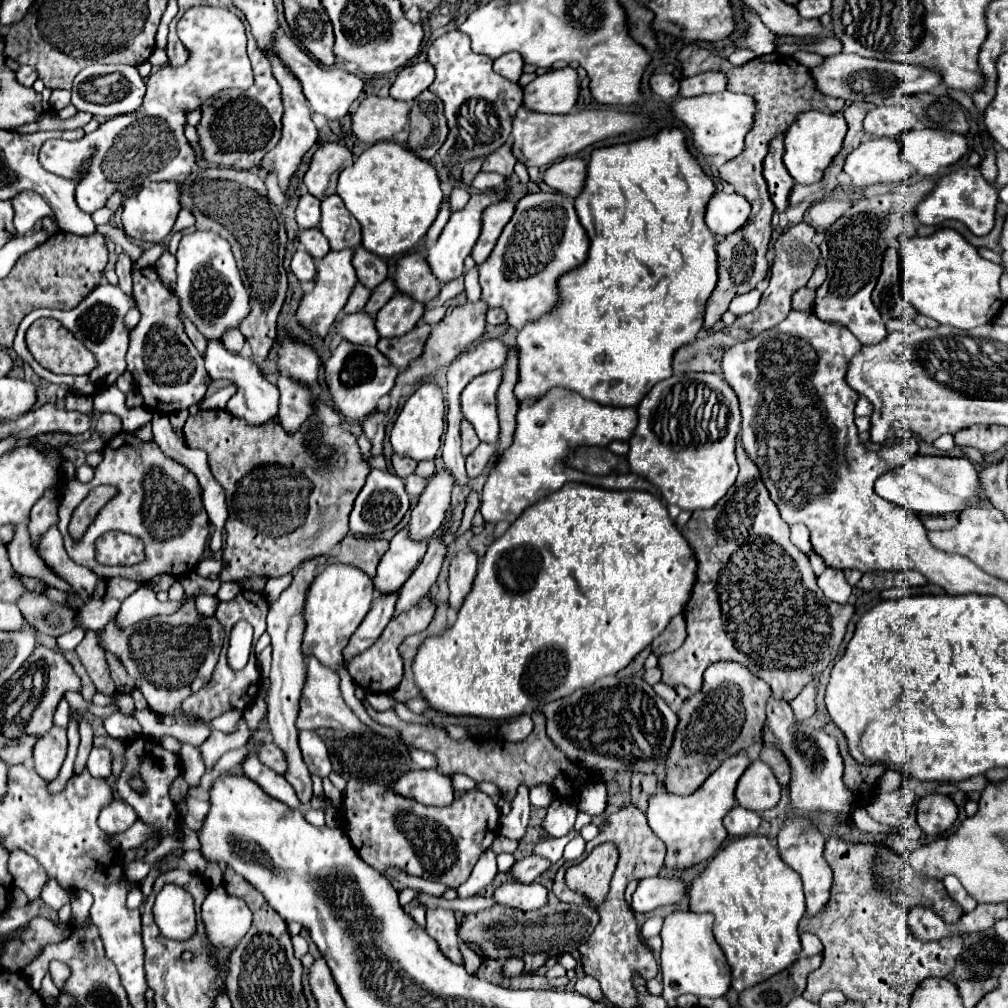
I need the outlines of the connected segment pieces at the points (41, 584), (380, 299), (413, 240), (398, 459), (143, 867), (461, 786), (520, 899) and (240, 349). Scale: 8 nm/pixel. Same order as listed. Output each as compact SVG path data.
M18 574L18 580L22 582L22 586L24 586L28 592L36 592L36 594L40 594L40 592L44 592L44 590L48 588L48 584L46 584L44 580L38 580L38 578L30 578L30 576L22 576L22 574Z
M386 278L376 290L372 290L372 296L370 296L370 300L368 300L364 312L370 314L370 316L376 316L376 314L380 312L380 308L382 308L396 292L398 292L398 290L396 290L394 280L392 280L392 278Z
M392 140L372 144L352 166L344 168L338 178L336 194L360 222L362 246L384 258L410 252L428 232L444 198L436 170Z
M394 454L392 456L392 466L394 466L394 470L396 470L396 474L400 478L408 478L416 470L416 462L412 458L400 456L400 454Z
M136 859L125 868L125 876L130 881L140 882L149 873L151 867L144 861Z
M452 776L452 780L454 780L454 788L460 790L460 792L476 790L476 788L478 788L478 782L474 782L474 780L468 778L468 776Z
M510 880L500 888L496 888L494 900L498 904L504 904L516 910L533 911L542 908L548 902L548 890L538 882L516 884L516 880Z
M240 330L228 332L228 336L224 336L224 346L234 354L244 354L246 344L244 344L244 336L240 336Z

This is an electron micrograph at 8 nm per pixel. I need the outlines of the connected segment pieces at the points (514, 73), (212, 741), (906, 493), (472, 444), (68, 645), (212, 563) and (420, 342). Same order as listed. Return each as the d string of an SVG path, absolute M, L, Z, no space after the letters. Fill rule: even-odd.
M508 52L494 60L494 70L512 82L518 82L518 78L522 76L522 68L524 68L524 60L518 52Z
M244 720L240 722L238 732L232 732L232 734L224 734L224 732L212 730L210 738L200 746L200 752L202 752L202 758L204 758L206 770L212 770L214 764L220 760L220 756L222 756L224 752L244 746L246 740L248 740L248 736L250 736L250 732L248 732Z
M914 456L906 464L886 472L876 480L876 494L884 500L900 504L916 514L948 514L962 512L978 496L984 496L978 472L968 458L942 458L942 456Z
M462 420L462 452L464 452L464 456L472 454L478 444L480 444L480 440L478 440L472 424L468 420Z
M72 630L72 632L68 632L68 634L58 636L58 638L56 638L56 644L58 644L60 650L74 650L74 648L80 644L82 638L84 638L84 630Z
M212 557L201 560L195 568L195 572L203 578L208 578L210 574L219 576L225 568L225 562L220 559L216 560Z
M420 324L400 338L382 338L378 342L378 348L380 352L384 352L384 356L392 360L392 364L396 364L398 368L406 368L410 360L420 356L428 334L430 334L430 326Z

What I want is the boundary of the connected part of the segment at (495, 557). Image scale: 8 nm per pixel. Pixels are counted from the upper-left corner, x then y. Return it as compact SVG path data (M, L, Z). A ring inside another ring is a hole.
M568 484L568 488L554 492L552 496L548 496L548 500L540 500L540 504L534 504L530 510L524 510L524 514L506 530L506 534L490 544L474 578L472 590L458 612L456 622L450 628L446 628L444 634L428 636L420 644L412 660L414 684L430 710L444 712L448 716L510 720L522 714L532 714L536 708L558 698L564 698L572 694L576 688L592 686L596 680L626 668L638 652L642 652L656 636L660 636L660 632L668 626L668 620L672 616L682 614L694 580L696 558L684 536L680 536L680 530L670 520L668 508L656 496L636 490L604 492L602 488L588 488L588 484Z

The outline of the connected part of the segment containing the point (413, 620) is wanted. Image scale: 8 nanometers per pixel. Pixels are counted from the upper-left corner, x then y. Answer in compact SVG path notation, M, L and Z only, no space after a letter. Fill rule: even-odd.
M424 596L424 598L420 598L420 602L416 606L394 616L388 622L388 626L384 628L384 632L380 634L380 638L370 648L366 648L362 654L348 660L348 672L354 678L354 682L368 692L392 692L402 680L402 664L400 664L400 656L398 656L398 646L410 634L418 634L418 632L426 630L434 618L434 610L436 610L436 602L430 596Z

